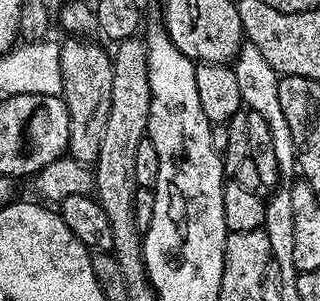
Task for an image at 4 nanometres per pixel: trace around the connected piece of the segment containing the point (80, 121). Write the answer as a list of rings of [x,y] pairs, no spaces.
[[[70,36],[60,44],[60,66],[63,80],[62,97],[70,114],[70,147],[68,154],[78,164],[93,165],[100,154],[104,126],[111,112],[113,59],[109,51],[88,42],[86,38]]]

